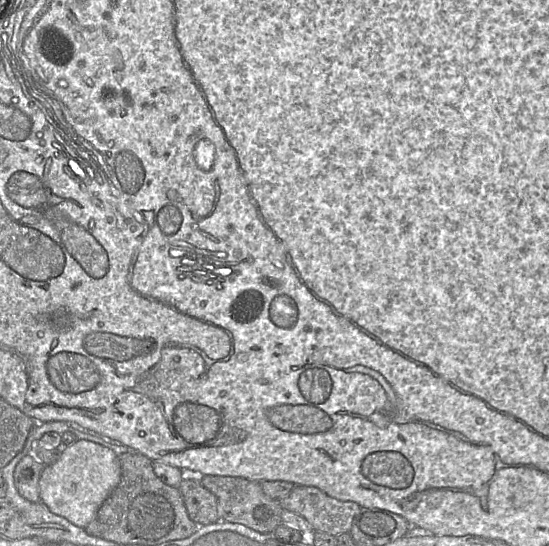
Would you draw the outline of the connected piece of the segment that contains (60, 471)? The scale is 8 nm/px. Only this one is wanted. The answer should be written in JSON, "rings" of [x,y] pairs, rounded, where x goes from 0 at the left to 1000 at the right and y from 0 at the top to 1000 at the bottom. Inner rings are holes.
{"rings":[[[140,806],[113,824],[102,848],[82,853],[71,877],[73,916],[95,940],[155,967],[219,879],[217,837],[204,824],[166,808]]]}

